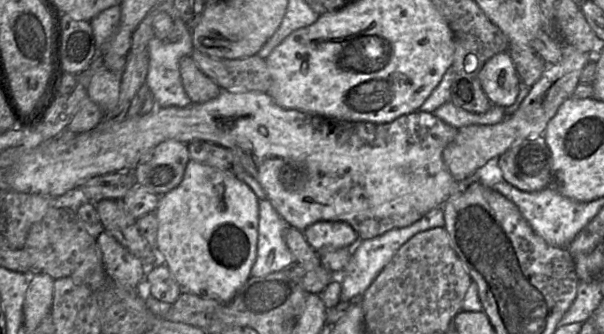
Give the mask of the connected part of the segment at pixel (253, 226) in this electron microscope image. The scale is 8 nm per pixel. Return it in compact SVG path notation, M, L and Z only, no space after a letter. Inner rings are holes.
M191 159L179 186L160 195L154 214L158 220L155 251L183 292L220 303L230 302L251 277L257 255L259 199L250 187L229 172Z

